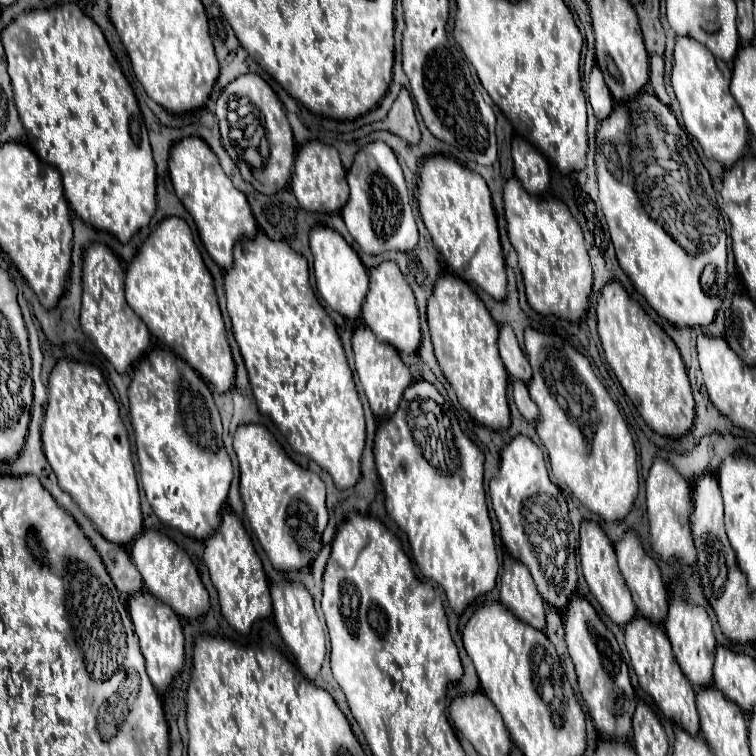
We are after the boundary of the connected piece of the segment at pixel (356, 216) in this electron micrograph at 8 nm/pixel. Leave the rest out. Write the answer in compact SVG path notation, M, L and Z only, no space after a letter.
M383 141L365 145L357 153L353 167L347 171L347 183L351 189L351 197L341 209L341 217L349 233L365 253L377 255L391 249L407 253L417 249L419 233L407 199L403 169L391 147L387 147Z

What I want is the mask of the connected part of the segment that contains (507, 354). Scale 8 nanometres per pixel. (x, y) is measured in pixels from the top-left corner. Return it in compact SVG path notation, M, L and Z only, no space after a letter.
M501 325L501 329L499 329L499 353L501 353L501 359L503 359L511 379L519 379L523 383L531 381L529 359L521 351L517 337L509 325Z

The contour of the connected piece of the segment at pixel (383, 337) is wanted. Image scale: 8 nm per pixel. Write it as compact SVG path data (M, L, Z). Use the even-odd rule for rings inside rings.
M383 261L379 267L369 271L369 293L363 305L363 321L379 341L389 343L399 353L415 353L419 349L421 329L415 295L393 261Z

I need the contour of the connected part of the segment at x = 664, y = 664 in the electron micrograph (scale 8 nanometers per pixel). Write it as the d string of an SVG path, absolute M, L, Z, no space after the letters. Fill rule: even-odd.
M637 615L633 621L629 621L623 627L623 631L625 631L625 645L631 657L631 665L637 673L641 689L653 699L653 703L659 707L665 719L675 721L677 725L687 729L691 737L697 737L699 715L695 707L695 691L691 683L687 681L687 677L683 677L679 665L675 663L675 657L671 653L671 643L667 641L667 635L663 633L663 629L657 625L651 625L645 617Z

